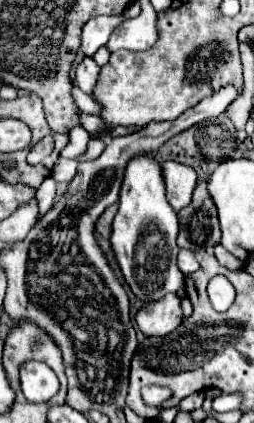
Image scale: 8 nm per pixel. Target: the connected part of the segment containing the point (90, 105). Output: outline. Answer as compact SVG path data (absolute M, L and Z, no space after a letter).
M74 86L74 100L76 100L76 104L78 104L78 108L80 108L82 112L98 114L98 116L100 116L102 106L98 106L98 100L90 98L90 94L84 94L84 92L82 92L82 90L78 90L76 86Z

